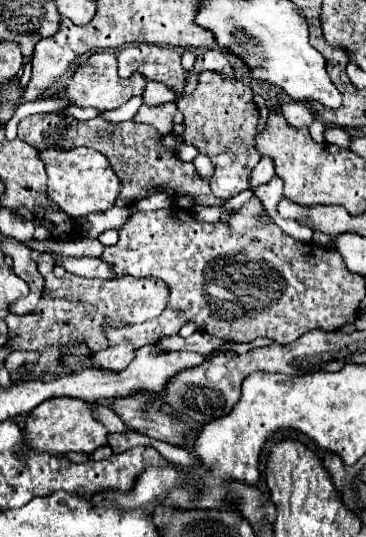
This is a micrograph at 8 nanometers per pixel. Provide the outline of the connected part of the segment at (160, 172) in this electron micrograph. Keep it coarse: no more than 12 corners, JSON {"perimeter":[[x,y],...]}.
{"perimeter":[[30,115],[18,137],[42,151],[92,147],[122,181],[116,205],[158,191],[224,207],[192,163],[146,123]]}

